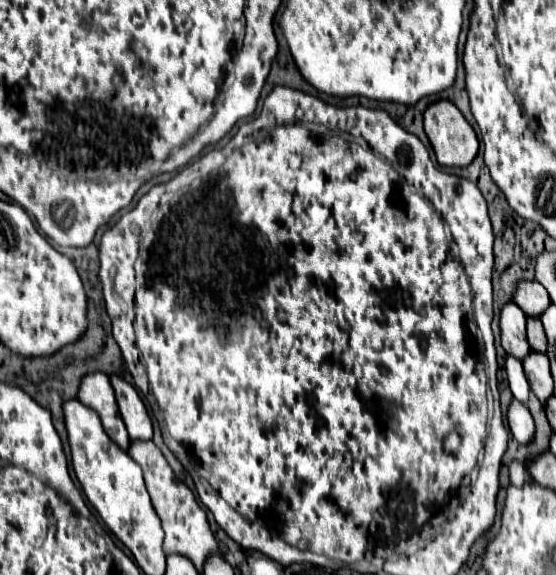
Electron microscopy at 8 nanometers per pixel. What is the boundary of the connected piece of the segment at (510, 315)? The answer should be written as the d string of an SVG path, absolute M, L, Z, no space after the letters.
M509 302L501 310L501 344L509 356L525 360L531 354L531 346L525 336L527 316L519 310L515 302Z

